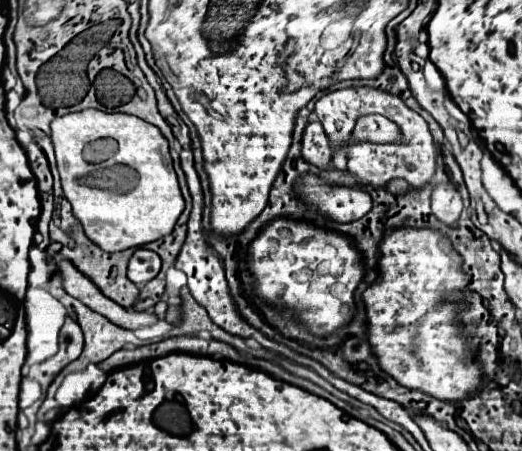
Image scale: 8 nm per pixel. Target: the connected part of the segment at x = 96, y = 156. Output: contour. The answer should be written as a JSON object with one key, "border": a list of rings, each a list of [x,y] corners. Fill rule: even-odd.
{"border":[[[81,110],[55,118],[51,122],[51,140],[57,154],[57,168],[61,174],[65,198],[71,202],[73,214],[83,224],[83,230],[91,242],[101,246],[105,252],[119,252],[155,242],[173,232],[179,216],[185,210],[185,200],[173,170],[167,138],[159,132],[159,128],[123,112]],[[117,164],[129,166],[131,174],[109,174],[109,170],[117,168]]]}

